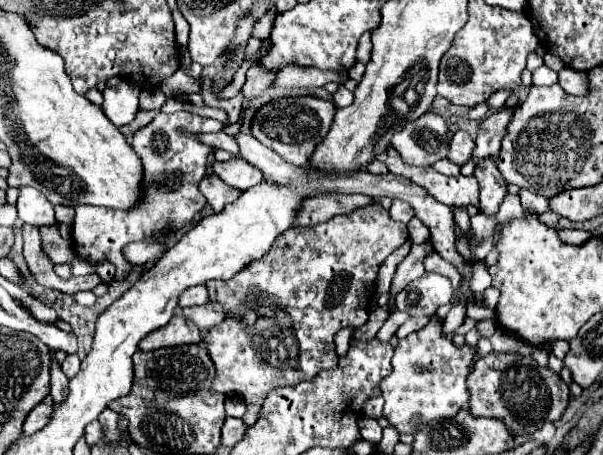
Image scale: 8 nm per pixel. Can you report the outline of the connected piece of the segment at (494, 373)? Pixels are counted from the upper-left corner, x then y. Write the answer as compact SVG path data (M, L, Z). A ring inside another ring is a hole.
M488 353L480 357L468 377L470 411L476 417L500 417L514 435L534 433L546 421L558 421L570 401L570 389L548 365L538 365L532 355Z

